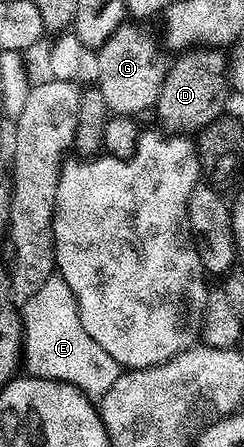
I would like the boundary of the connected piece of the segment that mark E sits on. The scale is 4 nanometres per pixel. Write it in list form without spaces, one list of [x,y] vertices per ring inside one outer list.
[[[60,274],[47,278],[35,296],[23,305],[23,368],[28,375],[41,380],[74,384],[90,398],[105,396],[117,381],[118,364],[87,334],[79,318],[75,294]]]

